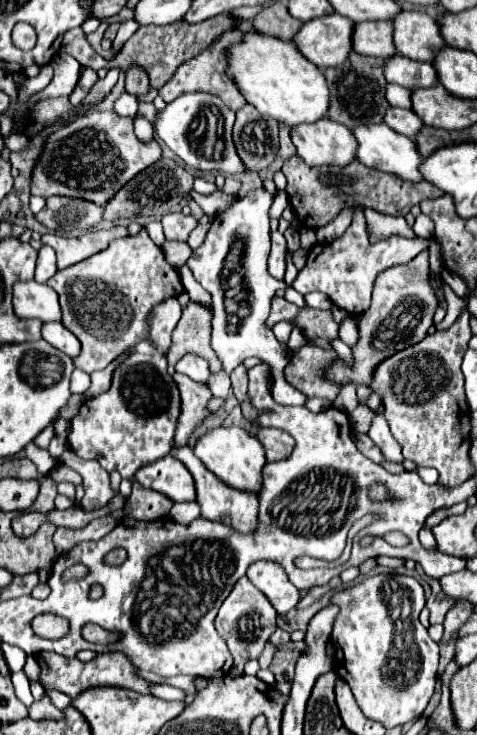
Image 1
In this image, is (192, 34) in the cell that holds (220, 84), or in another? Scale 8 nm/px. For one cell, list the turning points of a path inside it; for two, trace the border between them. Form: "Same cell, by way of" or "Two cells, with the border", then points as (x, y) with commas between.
Two cells, with the border (172, 79), (180, 65), (210, 48), (210, 45), (219, 36), (228, 31), (235, 30)

